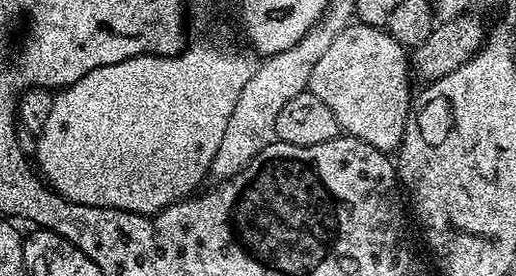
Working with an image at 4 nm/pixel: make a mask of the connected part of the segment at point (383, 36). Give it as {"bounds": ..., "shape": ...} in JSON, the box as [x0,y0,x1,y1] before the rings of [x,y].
{"bounds":[308,22,411,154],"shape":[[[354,22],[331,42],[329,49],[319,58],[315,70],[311,70],[311,82],[308,91],[315,94],[335,114],[342,129],[348,135],[359,138],[375,150],[386,154],[396,153],[401,147],[401,139],[405,133],[405,124],[409,121],[411,111],[411,92],[409,96],[409,80],[411,81],[411,56],[395,38],[384,28],[373,28],[360,22]]]}

